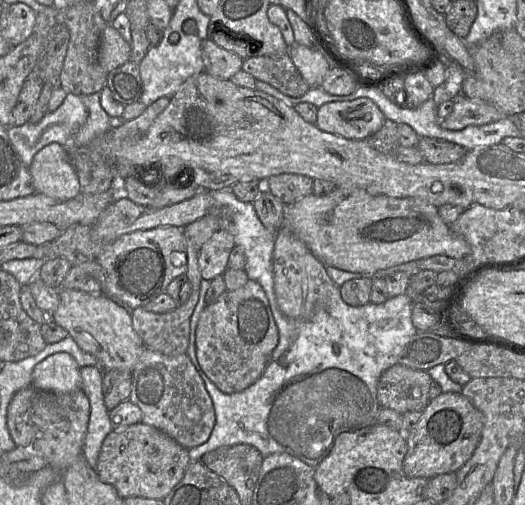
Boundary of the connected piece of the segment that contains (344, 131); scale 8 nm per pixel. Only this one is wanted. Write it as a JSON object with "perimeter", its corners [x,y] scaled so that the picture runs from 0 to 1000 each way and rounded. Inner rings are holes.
{"perimeter":[[[701,194],[619,204],[604,216],[600,248],[659,275],[699,277],[726,255],[733,230]]]}

